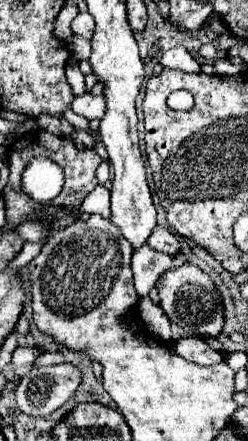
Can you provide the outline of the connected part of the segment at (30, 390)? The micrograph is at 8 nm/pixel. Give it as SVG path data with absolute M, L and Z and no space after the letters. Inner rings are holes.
M60 363L32 369L16 387L16 409L28 417L48 417L62 407L80 385L80 371Z

